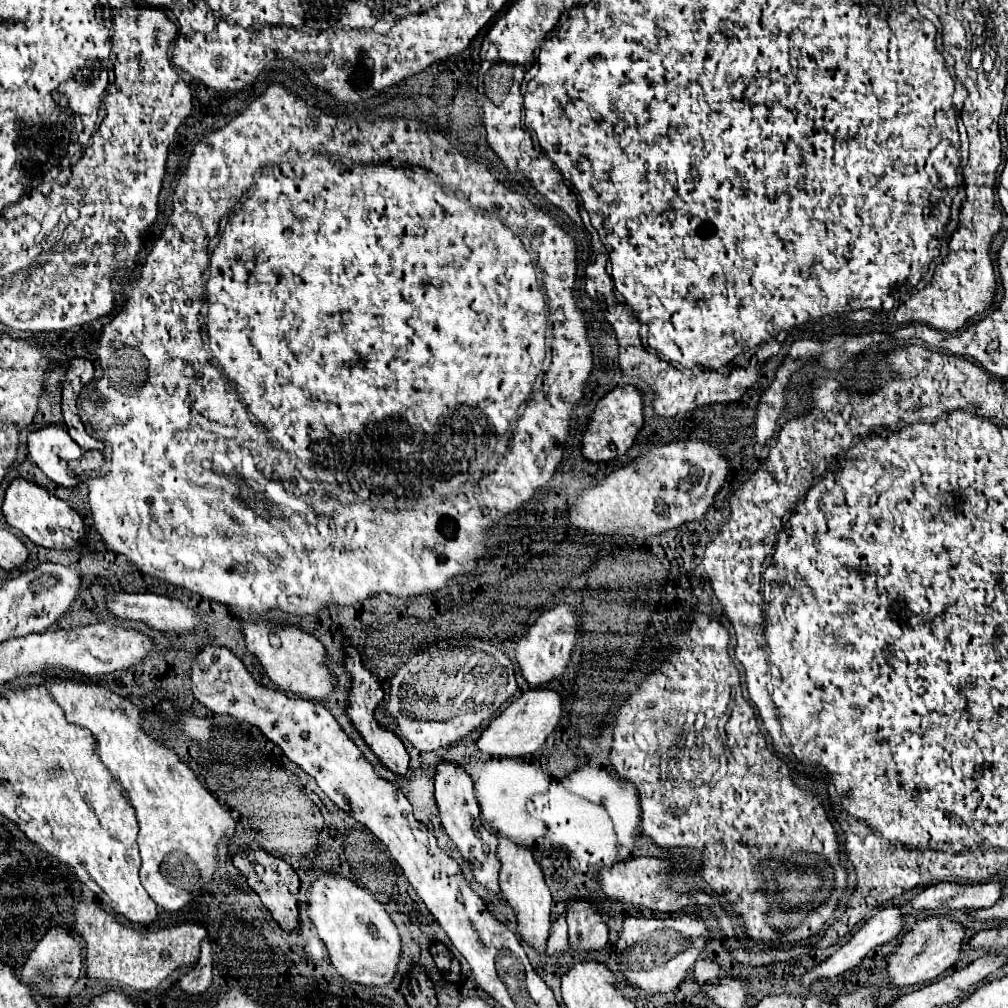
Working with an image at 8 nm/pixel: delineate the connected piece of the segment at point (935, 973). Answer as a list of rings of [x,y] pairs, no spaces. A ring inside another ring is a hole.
[[[932,916],[916,922],[912,930],[904,934],[900,944],[886,958],[886,972],[888,972],[890,986],[896,986],[896,988],[920,986],[938,978],[942,972],[954,966],[956,958],[960,958],[962,940],[964,940],[962,926],[950,920],[948,916]]]

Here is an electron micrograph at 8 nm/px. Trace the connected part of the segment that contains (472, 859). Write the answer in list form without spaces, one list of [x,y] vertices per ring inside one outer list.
[[[442,762],[436,768],[436,804],[440,810],[440,820],[442,826],[446,830],[446,834],[450,836],[450,840],[456,844],[456,848],[460,850],[462,858],[472,866],[472,874],[474,880],[478,884],[482,884],[488,892],[494,894],[494,898],[502,898],[500,886],[498,886],[498,870],[500,870],[500,862],[496,856],[496,848],[498,848],[498,838],[492,832],[486,832],[480,824],[480,808],[474,796],[474,786],[472,786],[472,778],[466,774],[464,768]]]

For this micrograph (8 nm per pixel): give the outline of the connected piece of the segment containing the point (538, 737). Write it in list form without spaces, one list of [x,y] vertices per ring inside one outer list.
[[[530,688],[518,700],[514,700],[506,710],[502,710],[474,740],[476,748],[490,756],[526,756],[534,754],[544,740],[554,732],[562,716],[562,698],[558,692],[548,688]]]

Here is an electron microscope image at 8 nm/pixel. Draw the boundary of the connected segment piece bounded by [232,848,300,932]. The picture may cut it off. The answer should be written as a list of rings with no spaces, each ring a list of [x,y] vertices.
[[[238,848],[232,856],[234,856],[234,866],[244,874],[244,878],[248,880],[248,886],[260,896],[262,904],[270,910],[272,918],[280,924],[280,928],[284,928],[286,932],[296,932],[300,928],[300,918],[298,918],[300,916],[298,914],[300,880],[294,868],[288,862],[266,854],[260,848]]]

